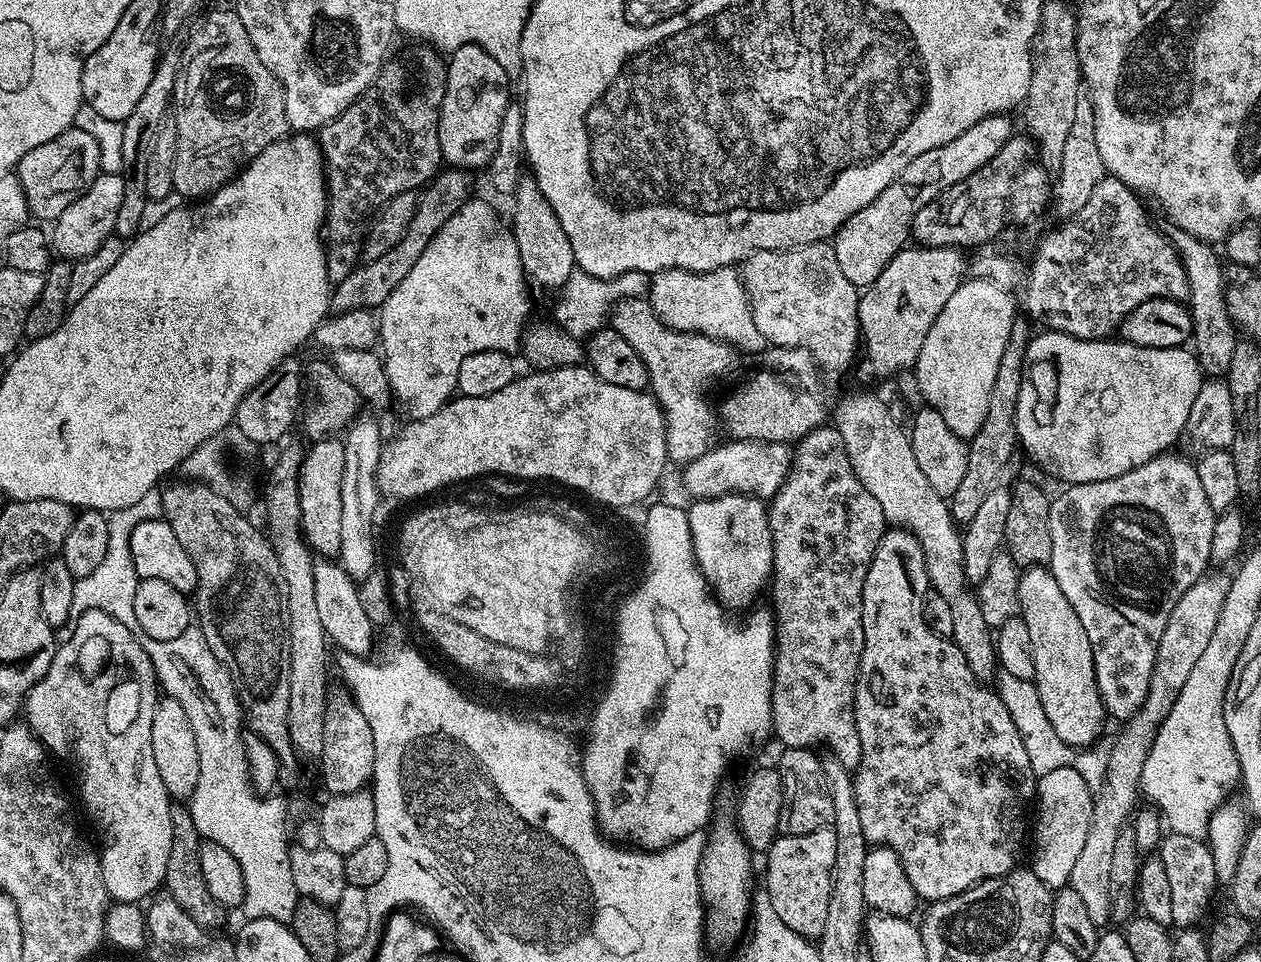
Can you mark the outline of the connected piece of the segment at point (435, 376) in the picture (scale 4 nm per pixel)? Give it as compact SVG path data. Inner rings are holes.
M468 199L434 234L434 238L430 238L430 244L426 246L426 250L422 250L422 258L418 258L418 262L414 262L410 274L406 274L406 278L402 278L402 282L398 282L398 287L390 293L390 298L386 298L386 302L381 304L378 309L378 344L382 349L386 378L389 386L392 387L395 403L397 405L400 403L409 412L409 417L412 420L422 420L430 414L434 414L442 405L457 395L460 371L464 363L470 358L470 354L478 354L479 352L516 354L521 351L521 337L526 328L524 319L528 316L528 288L530 289L530 284L524 274L522 258L518 254L518 242L512 236L511 227L504 225L503 228L500 225L495 210L486 201L476 199Z

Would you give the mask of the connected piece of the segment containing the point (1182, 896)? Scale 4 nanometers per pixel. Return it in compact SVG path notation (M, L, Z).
M1169 831L1158 845L1158 855L1162 866L1166 866L1166 878L1170 881L1170 911L1174 914L1172 924L1177 929L1199 925L1204 916L1204 904L1211 902L1218 885L1211 849L1204 840Z

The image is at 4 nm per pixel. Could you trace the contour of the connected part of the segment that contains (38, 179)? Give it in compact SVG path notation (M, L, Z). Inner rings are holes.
M76 127L67 128L58 138L50 138L50 142L42 142L42 146L34 146L30 154L20 159L14 169L14 175L20 181L26 194L29 213L40 220L56 221L77 200L96 177L101 175L98 142Z

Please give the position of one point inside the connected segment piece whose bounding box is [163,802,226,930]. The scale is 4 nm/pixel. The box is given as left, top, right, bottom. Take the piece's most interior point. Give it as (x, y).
(183, 878)

